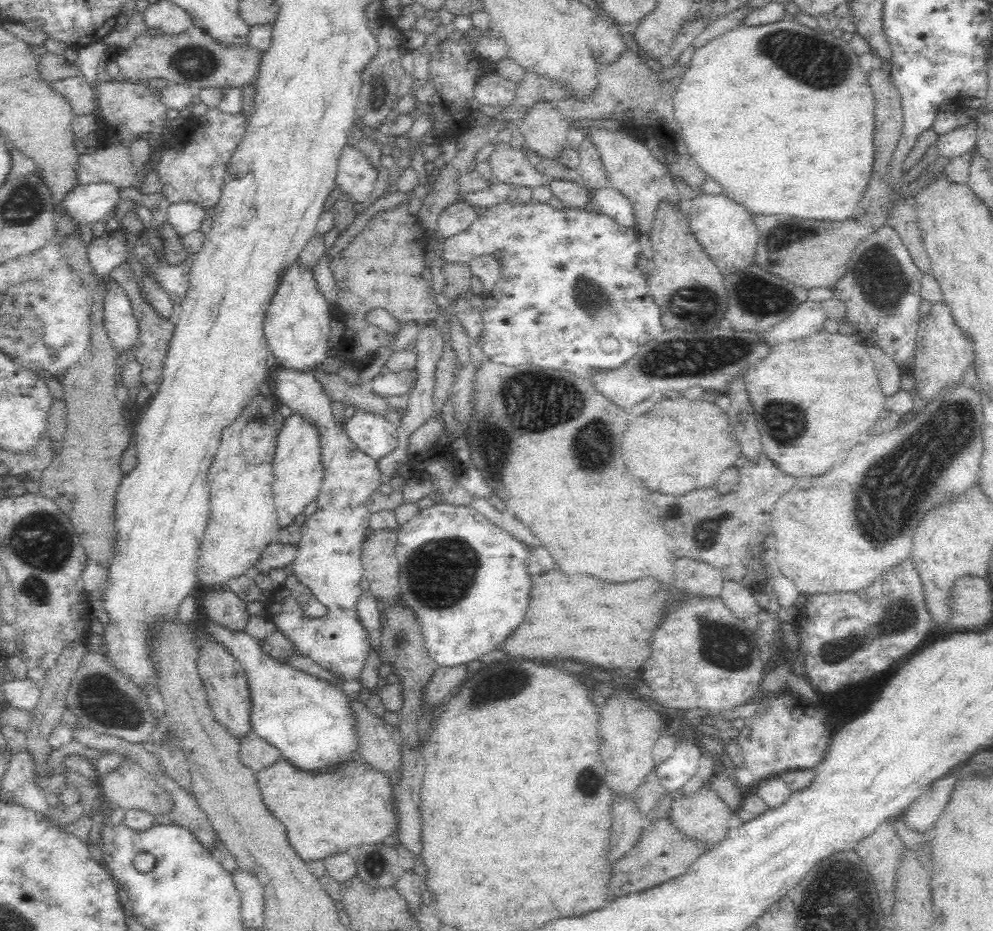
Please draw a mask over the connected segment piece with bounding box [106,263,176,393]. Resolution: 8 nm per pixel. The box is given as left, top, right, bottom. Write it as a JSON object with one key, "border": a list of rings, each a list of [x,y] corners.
{"border":[[[125,263],[114,268],[106,279],[107,281],[114,281],[120,284],[120,286],[126,290],[131,306],[134,309],[134,315],[136,315],[138,321],[140,321],[140,333],[134,344],[134,350],[141,364],[139,382],[146,390],[150,390],[154,393],[157,390],[158,384],[162,382],[162,378],[164,378],[164,375],[162,375],[164,360],[166,360],[168,356],[170,344],[174,337],[176,323],[175,321],[162,320],[149,306],[149,303],[144,300],[144,295],[140,294],[140,289],[138,289],[136,285],[133,270],[134,268],[130,268],[129,264]]]}

